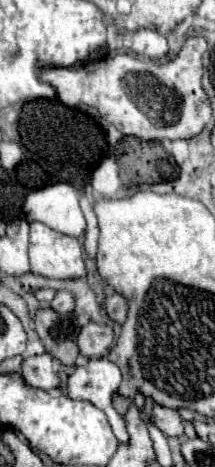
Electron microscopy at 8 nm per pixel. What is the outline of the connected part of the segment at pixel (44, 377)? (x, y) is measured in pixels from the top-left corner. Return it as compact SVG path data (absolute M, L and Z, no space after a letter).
M40 354L40 356L30 356L24 358L20 366L20 376L22 380L40 390L54 390L60 386L58 374L52 370L52 356L50 354Z

